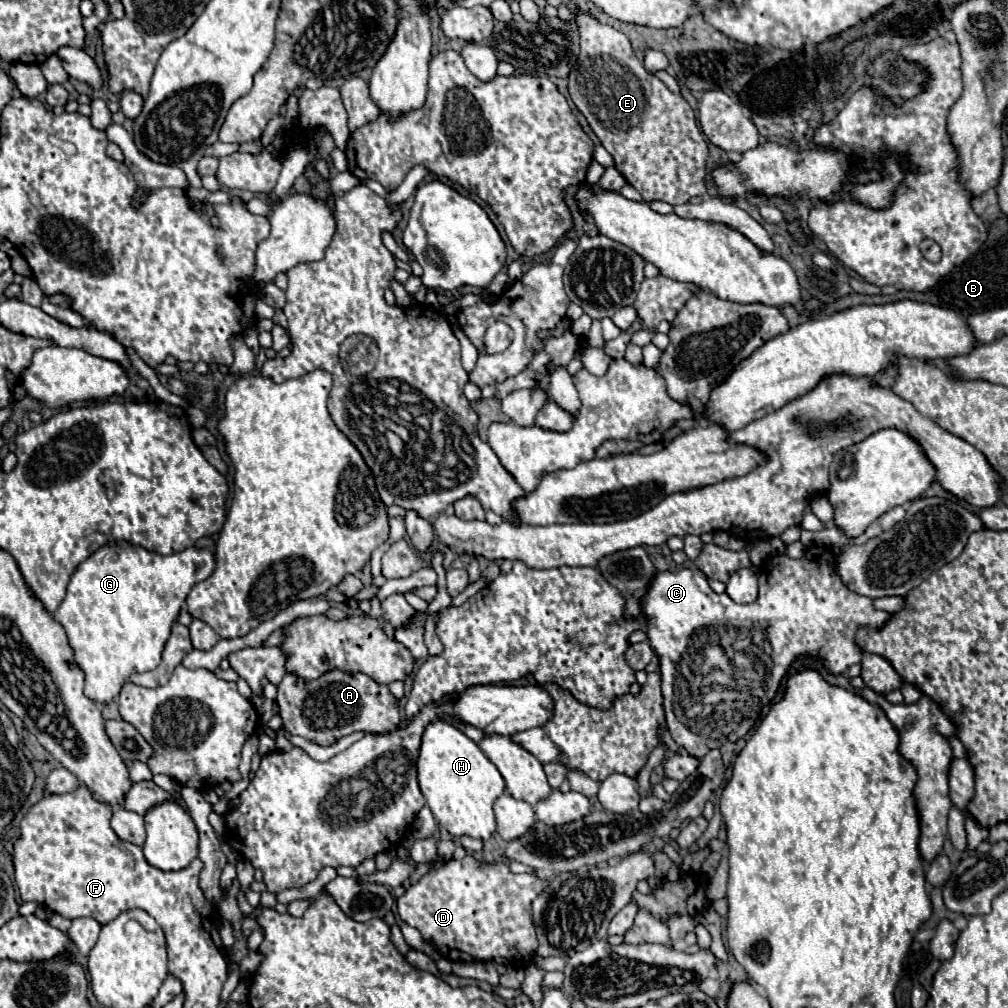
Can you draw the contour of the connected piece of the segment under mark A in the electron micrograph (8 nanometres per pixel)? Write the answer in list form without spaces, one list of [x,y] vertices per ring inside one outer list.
[[[332,670],[312,682],[300,682],[294,674],[286,674],[278,686],[276,702],[280,706],[284,730],[318,746],[332,746],[342,736],[358,730],[386,732],[400,722],[398,702],[390,694],[388,686],[372,682],[366,674],[344,674],[340,670]]]

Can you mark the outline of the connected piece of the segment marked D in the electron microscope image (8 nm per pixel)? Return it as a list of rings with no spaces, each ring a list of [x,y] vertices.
[[[468,854],[462,860],[452,858],[442,862],[438,868],[432,868],[416,884],[412,884],[406,894],[396,900],[396,904],[400,918],[414,926],[428,944],[434,944],[434,948],[452,962],[490,962],[494,958],[512,960],[514,950],[514,960],[518,958],[518,966],[522,966],[538,948],[530,904],[544,890],[546,884],[536,876],[536,872],[512,874],[504,862],[482,862]]]

